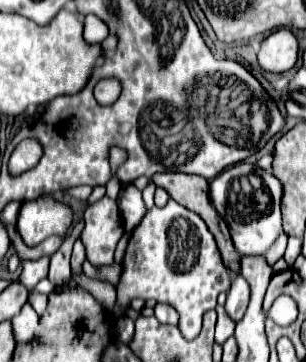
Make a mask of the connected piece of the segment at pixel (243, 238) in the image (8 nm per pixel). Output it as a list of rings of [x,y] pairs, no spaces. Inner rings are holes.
[[[243,162],[223,170],[209,182],[209,186],[213,204],[219,216],[227,222],[237,252],[243,256],[265,254],[281,232],[281,182],[277,182],[277,178],[269,170],[257,170],[253,164]],[[253,172],[261,176],[261,204],[253,200],[253,186],[249,182],[249,174]]]

